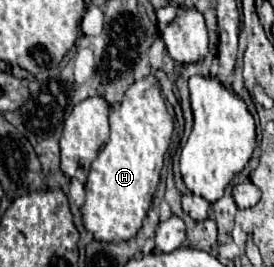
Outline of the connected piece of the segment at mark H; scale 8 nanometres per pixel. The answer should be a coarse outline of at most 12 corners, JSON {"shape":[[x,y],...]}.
{"shape":[[154,73],[110,111],[84,227],[136,237],[174,123]]}

